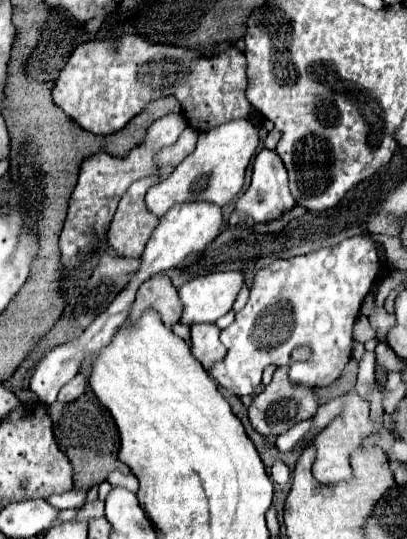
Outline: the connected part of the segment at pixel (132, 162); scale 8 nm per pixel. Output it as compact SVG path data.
M179 113L177 115L167 115L167 117L155 121L149 127L143 145L135 147L127 157L119 159L119 157L111 157L107 153L97 153L95 157L89 157L87 161L83 161L79 181L77 181L75 191L71 195L71 201L69 201L69 213L67 213L67 219L65 219L65 227L63 227L61 239L59 239L61 259L63 259L63 267L67 271L79 267L81 263L85 263L89 259L89 255L95 249L91 245L93 243L93 233L97 235L99 243L105 239L107 227L113 219L113 213L117 209L117 203L119 203L123 191L135 179L149 177L149 175L155 173L155 163L153 163L155 153L165 145L173 145L185 127L187 127L187 121L183 119L183 115L179 115Z

